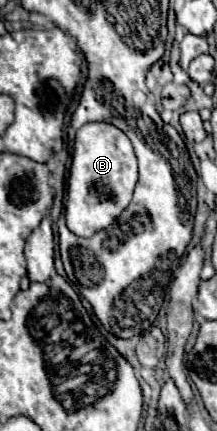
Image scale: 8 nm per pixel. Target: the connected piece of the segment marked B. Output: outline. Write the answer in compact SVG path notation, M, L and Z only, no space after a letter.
M109 123L83 125L75 135L73 159L67 179L67 227L79 237L91 237L93 233L107 229L129 205L135 183L137 159L129 137L125 137L121 129Z

